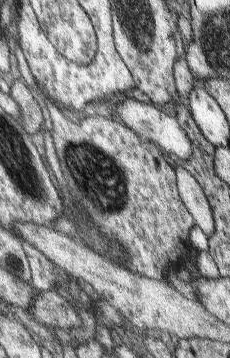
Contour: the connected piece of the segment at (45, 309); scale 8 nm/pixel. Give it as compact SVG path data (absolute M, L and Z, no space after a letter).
M55 290L36 296L33 309L35 321L43 321L51 330L55 327L57 319L59 319L59 325L65 323L65 327L79 327L81 325L75 309L67 300L57 295Z

